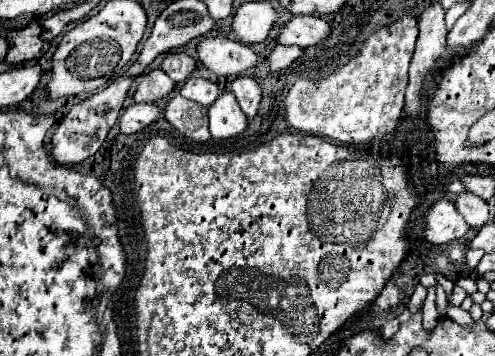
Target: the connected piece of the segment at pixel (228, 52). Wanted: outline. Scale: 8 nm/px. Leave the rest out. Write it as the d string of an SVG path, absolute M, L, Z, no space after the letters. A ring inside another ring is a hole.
M226 36L204 38L198 44L196 52L198 52L200 62L208 70L226 78L236 78L258 64L258 56L250 46L230 40Z

